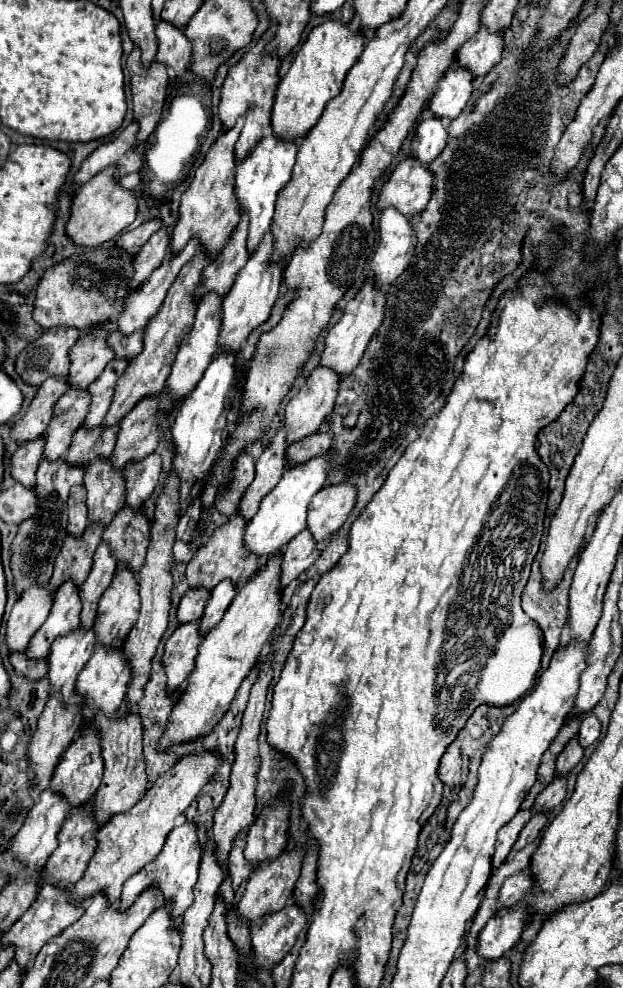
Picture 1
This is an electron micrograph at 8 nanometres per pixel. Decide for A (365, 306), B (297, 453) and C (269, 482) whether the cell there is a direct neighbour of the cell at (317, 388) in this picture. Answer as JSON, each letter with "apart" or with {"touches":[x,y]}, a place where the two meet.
{"A":{"touches":[331,370]},"B":{"touches":[308,435]},"C":{"touches":[285,436]}}

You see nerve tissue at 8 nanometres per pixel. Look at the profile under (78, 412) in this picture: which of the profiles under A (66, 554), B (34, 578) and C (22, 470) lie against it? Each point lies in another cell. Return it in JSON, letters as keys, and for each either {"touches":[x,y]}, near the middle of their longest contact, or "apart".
{"A":"apart","B":{"touches":[52,460]},"C":{"touches":[43,445]}}

